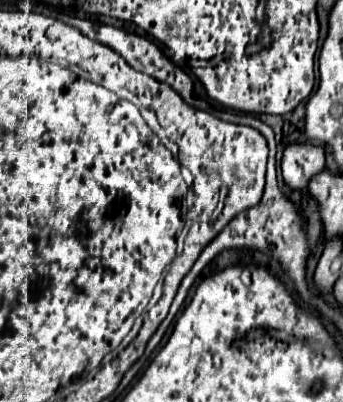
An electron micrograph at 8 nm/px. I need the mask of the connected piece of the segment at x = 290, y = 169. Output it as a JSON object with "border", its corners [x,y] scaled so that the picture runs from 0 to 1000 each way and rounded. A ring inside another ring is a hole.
{"border":[[[907,356],[843,361],[825,381],[828,368],[808,361],[805,405],[813,465],[822,478],[825,470],[845,470],[840,465],[860,475],[883,475],[895,470],[901,450],[942,425],[948,371]],[[822,388],[825,405],[819,405]],[[819,420],[825,420],[825,440]]]}

